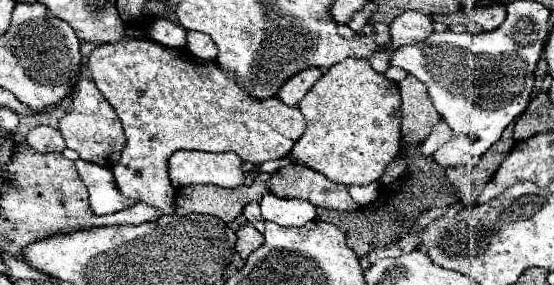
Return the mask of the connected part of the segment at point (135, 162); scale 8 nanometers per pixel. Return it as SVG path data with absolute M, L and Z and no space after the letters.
M125 39L119 43L105 43L101 49L93 49L87 61L87 69L105 95L107 103L115 109L123 129L125 129L125 149L121 159L111 169L117 189L137 203L155 207L161 213L175 211L175 189L167 177L169 155L177 149L201 149L211 153L233 151L243 161L261 165L269 159L285 157L293 143L305 131L305 119L297 107L285 105L279 97L271 99L251 99L243 85L229 73L223 71L217 61L201 61L195 55L189 55L187 47L171 49L159 45L151 39Z

